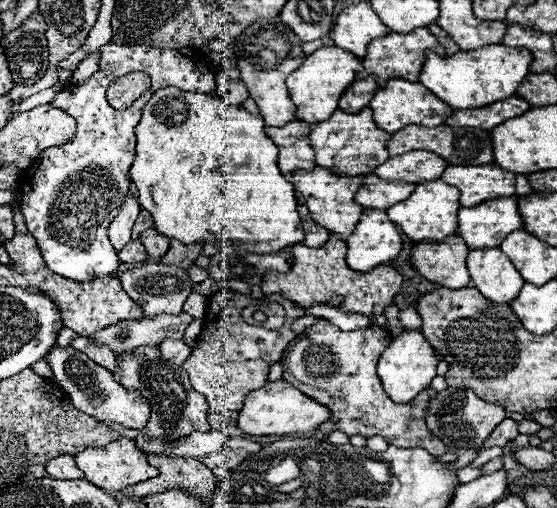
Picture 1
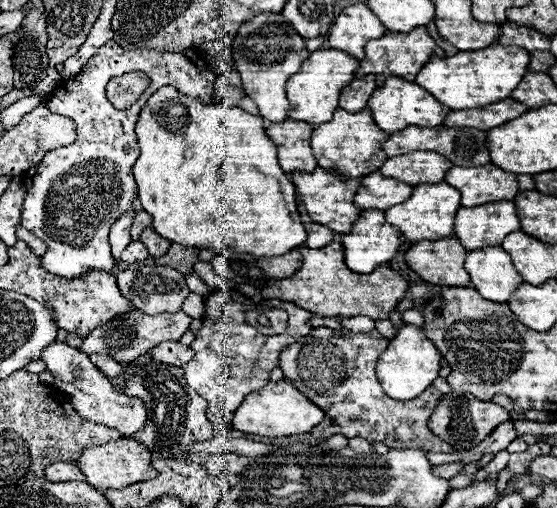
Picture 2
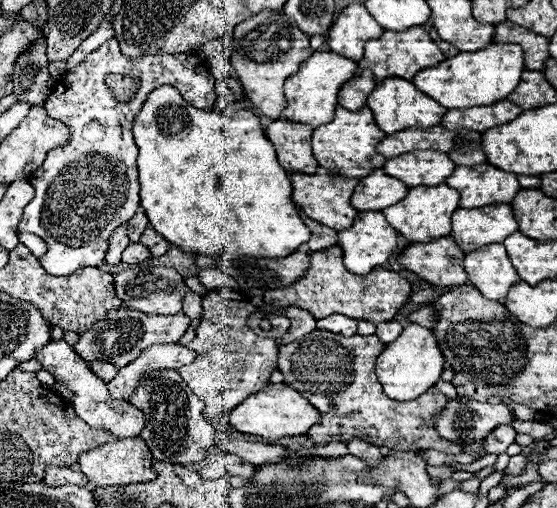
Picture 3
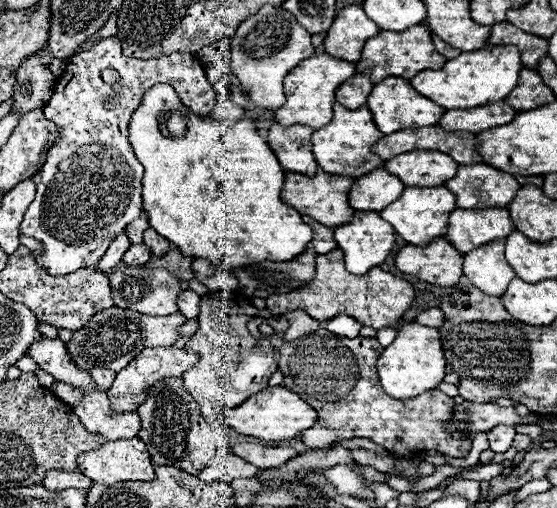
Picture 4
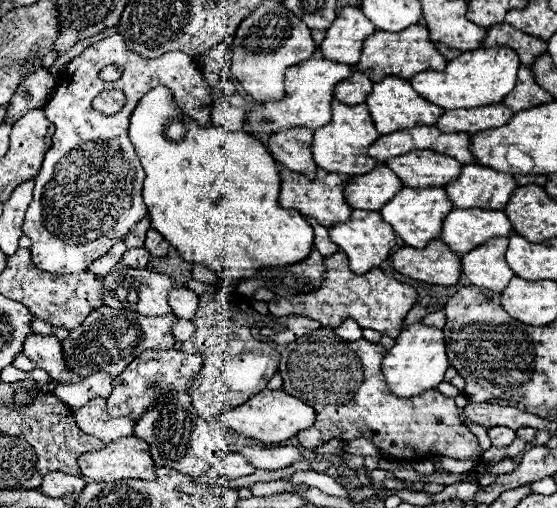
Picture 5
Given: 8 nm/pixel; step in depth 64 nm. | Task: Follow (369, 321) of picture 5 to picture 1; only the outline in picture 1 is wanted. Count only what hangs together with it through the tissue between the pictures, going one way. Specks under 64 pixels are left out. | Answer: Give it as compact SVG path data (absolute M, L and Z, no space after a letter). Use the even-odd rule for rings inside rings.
M336 234L330 236L330 240L322 248L308 248L304 244L290 246L294 254L294 266L288 274L276 274L270 272L262 280L262 292L264 296L280 294L292 302L296 302L300 308L312 308L316 304L328 304L332 296L342 296L340 310L348 314L384 314L384 310L394 302L396 294L400 294L404 278L392 268L392 266L376 266L372 272L354 272L346 264L346 244L336 238Z

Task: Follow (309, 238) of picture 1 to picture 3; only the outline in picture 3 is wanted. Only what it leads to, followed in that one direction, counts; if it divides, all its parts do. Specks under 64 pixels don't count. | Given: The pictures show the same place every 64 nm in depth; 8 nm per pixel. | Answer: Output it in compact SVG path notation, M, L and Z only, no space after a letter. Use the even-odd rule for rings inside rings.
M300 212L300 216L302 216L304 224L312 230L312 238L308 240L308 248L310 248L312 252L322 252L322 250L326 250L326 248L336 246L336 242L338 242L338 240L336 240L336 230L324 226L324 224L314 222L314 220L308 218L304 212Z

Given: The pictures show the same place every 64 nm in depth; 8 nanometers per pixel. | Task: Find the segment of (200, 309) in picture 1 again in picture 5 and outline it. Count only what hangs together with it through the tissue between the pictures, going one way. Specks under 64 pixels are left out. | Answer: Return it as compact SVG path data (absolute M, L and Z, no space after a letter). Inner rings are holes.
M174 288L172 294L168 294L168 304L176 318L192 320L194 312L198 308L198 294L194 294L188 288Z

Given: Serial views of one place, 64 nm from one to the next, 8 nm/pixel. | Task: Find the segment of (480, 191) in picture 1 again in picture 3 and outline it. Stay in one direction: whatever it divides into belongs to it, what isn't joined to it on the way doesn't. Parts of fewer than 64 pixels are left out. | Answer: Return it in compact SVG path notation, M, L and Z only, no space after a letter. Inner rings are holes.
M492 164L456 166L446 184L460 192L460 208L510 204L520 190L514 174L502 172Z

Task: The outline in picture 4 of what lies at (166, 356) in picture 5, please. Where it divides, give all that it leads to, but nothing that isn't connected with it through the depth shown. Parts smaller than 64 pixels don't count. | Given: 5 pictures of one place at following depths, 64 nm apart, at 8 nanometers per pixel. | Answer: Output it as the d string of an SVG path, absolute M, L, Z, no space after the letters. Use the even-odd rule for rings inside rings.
M146 348L144 352L140 352L122 372L118 372L114 384L108 390L108 398L110 398L110 406L114 412L134 412L138 410L138 406L146 400L146 392L152 388L152 384L162 382L166 378L182 378L182 374L186 370L190 370L196 362L198 362L198 354L196 352L186 352L180 348Z

